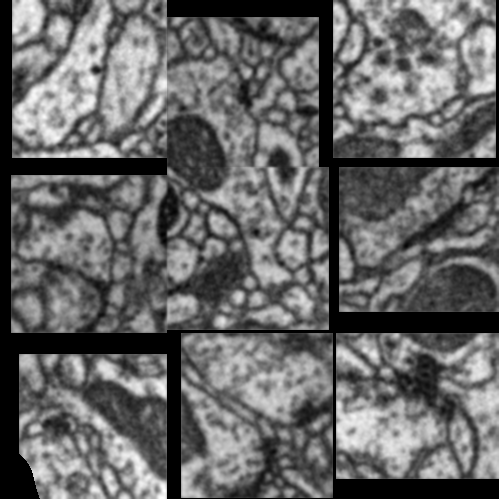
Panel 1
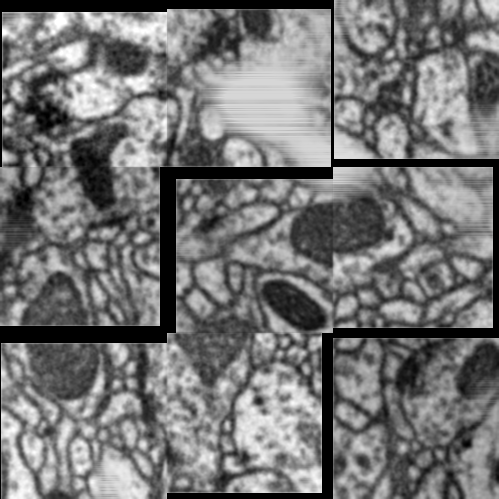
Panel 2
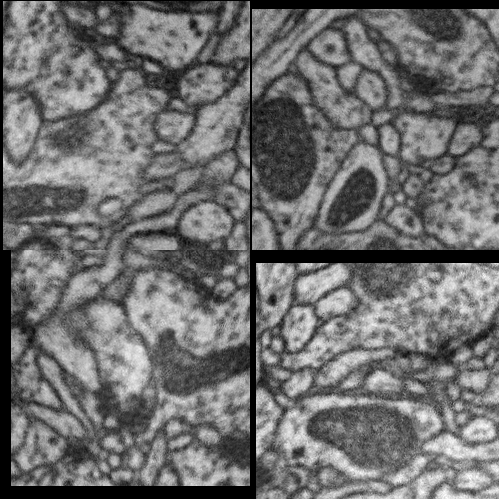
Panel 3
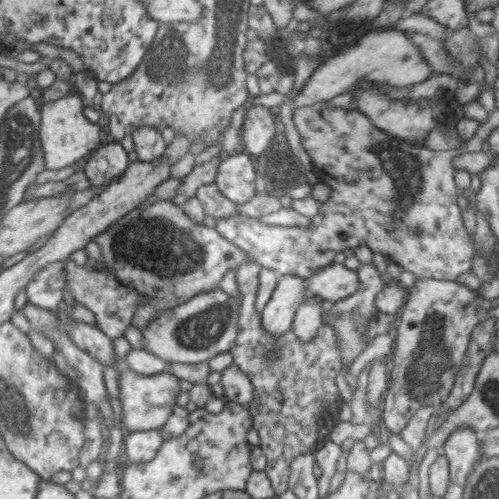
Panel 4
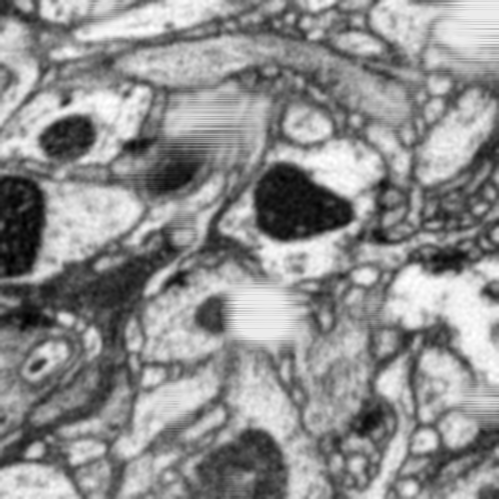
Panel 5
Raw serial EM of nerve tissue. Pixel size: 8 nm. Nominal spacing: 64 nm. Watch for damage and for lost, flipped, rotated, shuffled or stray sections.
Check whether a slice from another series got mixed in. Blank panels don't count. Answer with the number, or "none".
5

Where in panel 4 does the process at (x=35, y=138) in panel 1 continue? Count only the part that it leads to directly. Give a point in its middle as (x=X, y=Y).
(x=67, y=139)

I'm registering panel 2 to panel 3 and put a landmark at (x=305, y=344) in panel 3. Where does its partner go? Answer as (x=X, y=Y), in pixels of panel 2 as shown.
(x=141, y=266)

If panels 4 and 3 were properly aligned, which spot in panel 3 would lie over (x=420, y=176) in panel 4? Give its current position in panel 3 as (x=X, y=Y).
(x=183, y=386)

